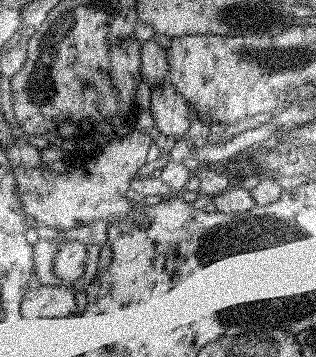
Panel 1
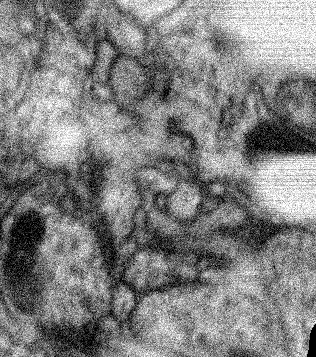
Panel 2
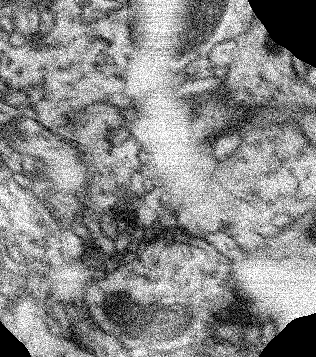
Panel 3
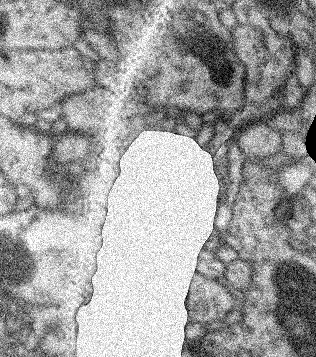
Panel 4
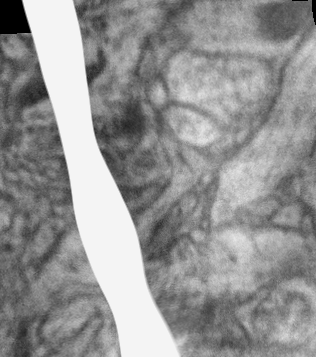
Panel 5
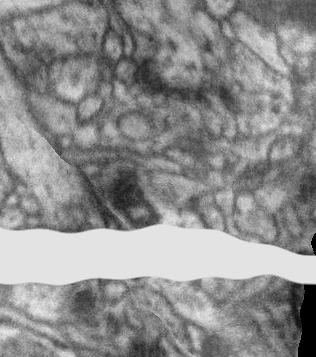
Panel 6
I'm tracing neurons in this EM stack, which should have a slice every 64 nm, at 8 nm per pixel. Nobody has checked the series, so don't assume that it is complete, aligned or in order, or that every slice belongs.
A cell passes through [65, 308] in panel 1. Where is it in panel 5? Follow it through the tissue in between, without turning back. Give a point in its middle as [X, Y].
[64, 319]

